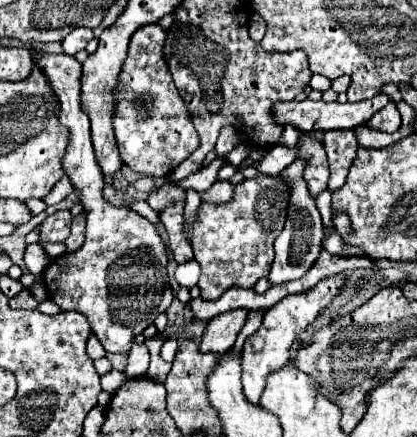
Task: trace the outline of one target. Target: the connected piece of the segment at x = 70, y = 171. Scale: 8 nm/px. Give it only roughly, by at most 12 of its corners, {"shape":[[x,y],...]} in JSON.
{"shape":[[40,51],[70,131],[86,241],[44,269],[50,299],[112,353],[174,299],[166,243],[102,199],[82,65]]}

